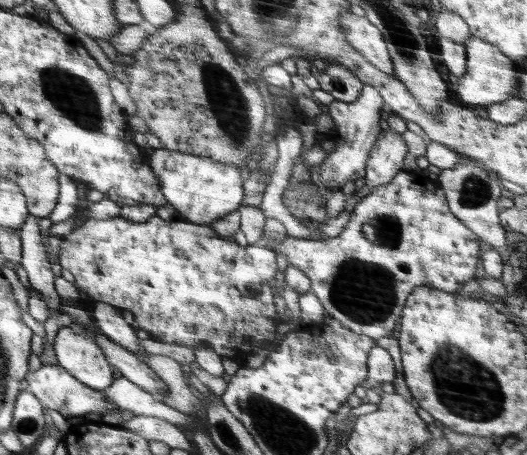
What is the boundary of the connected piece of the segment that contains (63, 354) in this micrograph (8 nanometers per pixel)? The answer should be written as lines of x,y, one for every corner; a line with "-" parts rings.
63,327
57,332
55,345
60,366
78,380
103,392
111,386
113,368
107,364
107,352
89,331
77,334
71,327

